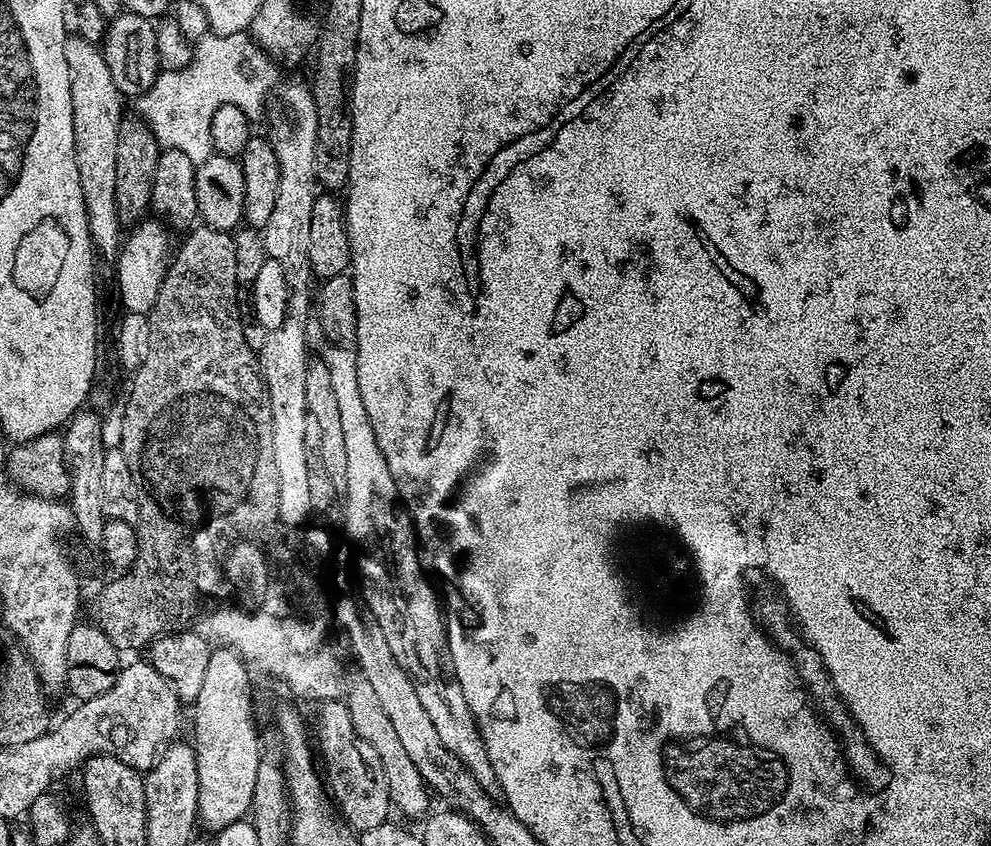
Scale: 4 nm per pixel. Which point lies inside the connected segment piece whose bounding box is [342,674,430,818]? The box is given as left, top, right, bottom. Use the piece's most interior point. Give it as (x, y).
(409, 793)

